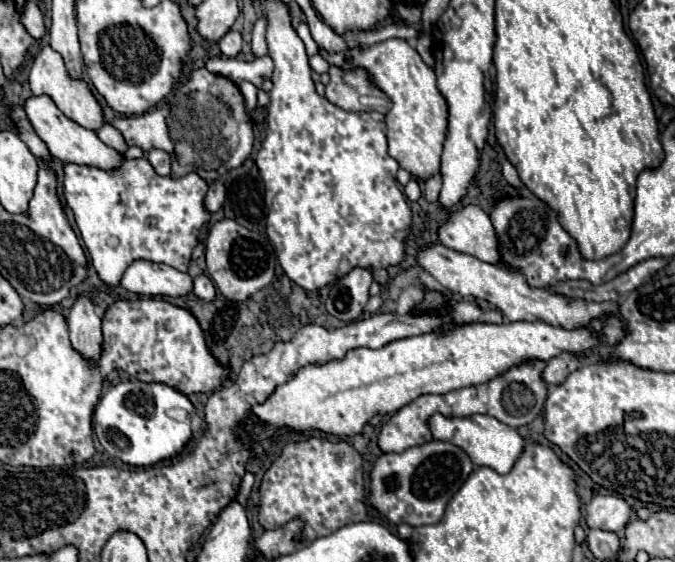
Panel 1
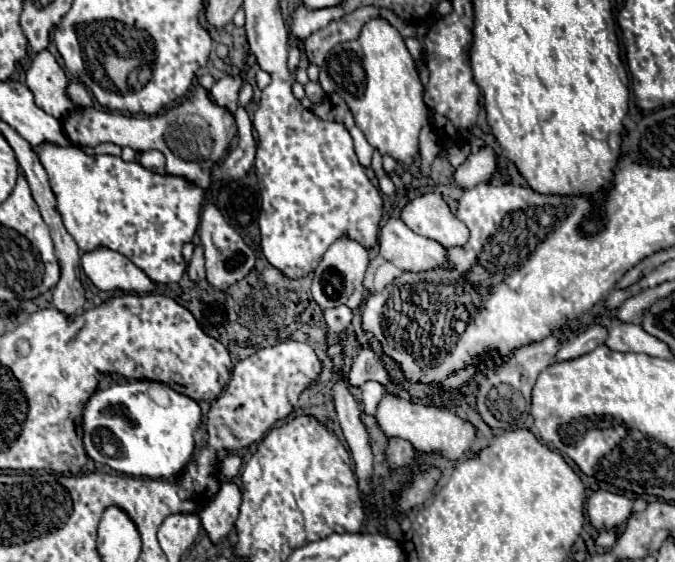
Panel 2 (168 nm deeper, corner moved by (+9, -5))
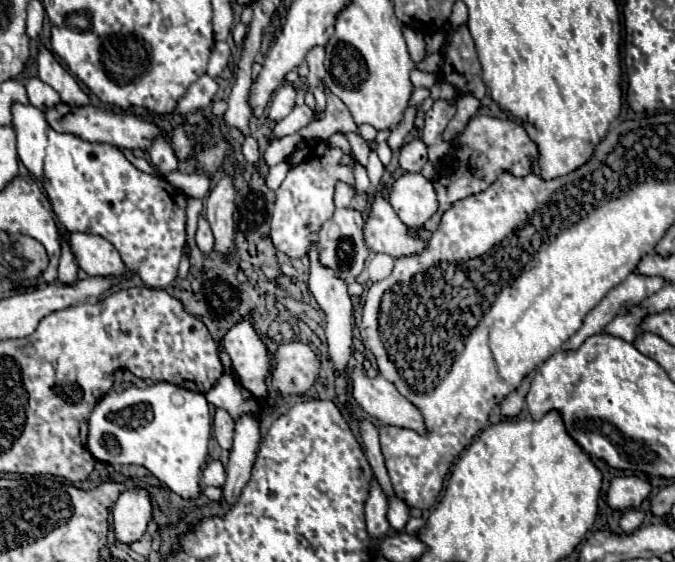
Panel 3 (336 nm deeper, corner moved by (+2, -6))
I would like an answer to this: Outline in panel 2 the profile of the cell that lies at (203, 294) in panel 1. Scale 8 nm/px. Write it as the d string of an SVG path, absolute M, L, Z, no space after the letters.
M200 244L194 246L194 256L188 262L188 276L194 282L198 282L198 280L204 278L204 248Z

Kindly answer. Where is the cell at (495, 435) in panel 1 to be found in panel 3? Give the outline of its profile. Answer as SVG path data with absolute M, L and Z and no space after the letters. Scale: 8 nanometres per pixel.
M355 369L351 375L351 391L361 409L383 425L413 429L419 435L427 433L421 411L381 375L369 379L361 369Z

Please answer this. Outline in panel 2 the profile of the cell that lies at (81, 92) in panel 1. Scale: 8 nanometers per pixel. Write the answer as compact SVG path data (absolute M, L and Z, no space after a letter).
M48 50L38 52L30 70L26 72L26 86L32 90L34 102L46 114L54 118L64 118L64 114L76 108L66 96L66 84L68 78L54 60L54 56Z

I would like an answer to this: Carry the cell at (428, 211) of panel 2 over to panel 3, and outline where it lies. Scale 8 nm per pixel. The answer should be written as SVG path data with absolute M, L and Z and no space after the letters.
M405 173L401 179L397 179L391 189L389 203L399 219L413 231L421 231L439 207L433 183L421 173Z

